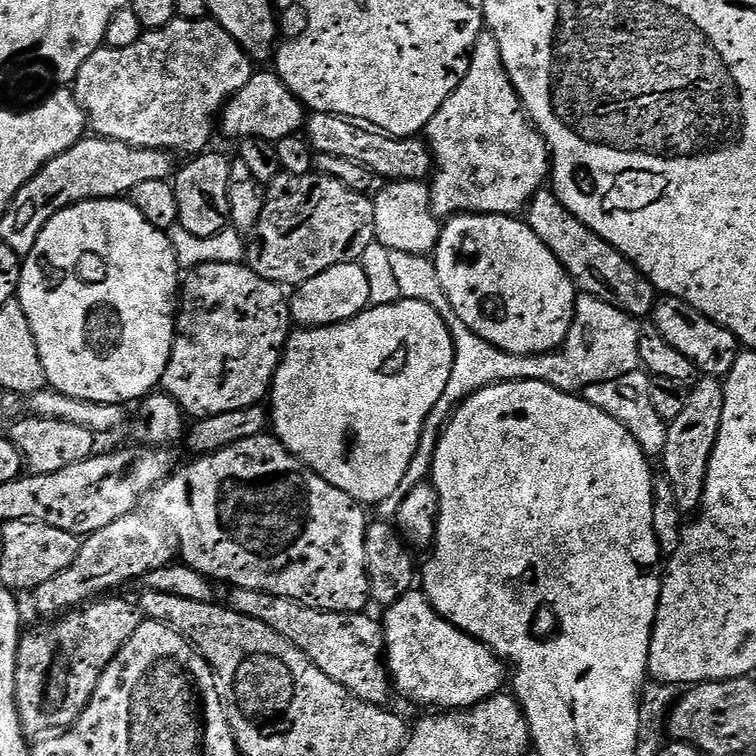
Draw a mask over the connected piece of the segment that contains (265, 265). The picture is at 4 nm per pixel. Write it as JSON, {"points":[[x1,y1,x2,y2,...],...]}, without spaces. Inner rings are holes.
{"points":[[281,171,280,176,267,185,262,218,256,223,256,231,251,233,246,248,246,263,270,282,281,286,299,286,330,270,330,266,359,261,360,255,376,243,374,203,365,193,347,188,342,182,323,174,299,176]]}

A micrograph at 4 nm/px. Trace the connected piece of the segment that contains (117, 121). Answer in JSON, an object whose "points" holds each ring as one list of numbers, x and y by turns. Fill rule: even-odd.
{"points":[[177,18,171,20,166,26,145,31,144,36,138,38,138,42,134,42,134,46,122,46,121,48,102,46,94,54,90,54,90,58,86,58,86,62,82,62,82,66,76,75,74,95,76,101,83,106,85,114,88,116,91,131,97,136,103,136,106,140,126,142,131,148,157,148,173,154,179,154,179,152,200,154,211,145,208,143,211,142,212,135,218,132,218,113,234,94,238,94,238,90,242,90,242,86,246,86,246,82,250,82,253,71,254,61,252,57,244,51,244,47,233,36,226,34,226,30,221,24,217,24,211,18,203,20,181,20]]}

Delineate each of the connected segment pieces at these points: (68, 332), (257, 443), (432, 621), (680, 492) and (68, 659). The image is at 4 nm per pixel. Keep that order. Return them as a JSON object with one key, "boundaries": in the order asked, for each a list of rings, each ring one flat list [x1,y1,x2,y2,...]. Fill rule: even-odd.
{"boundaries":[[[127,199,115,200,84,200,81,204,70,206,50,222,38,234,38,242,34,242,34,250,23,257,20,269,20,287,18,289,18,303,30,322,30,330,36,339,38,354,42,358,42,366,46,370,47,387,55,388,57,392,66,394,70,398,85,400,91,404,106,404,109,406,124,406,127,400,143,401,153,391,152,388,164,379,164,371,170,362,172,343,176,337,176,318,178,315,178,293,182,287,182,269,176,261,174,246,168,240,165,229,150,226,142,214]],[[265,434,246,438,246,442,234,442,234,446,226,446,217,452,209,452,201,455,193,464,181,467,172,473,158,489,158,497,164,503,164,516,167,527,178,545,178,556,196,572,202,573,213,582,225,580,232,588,249,588,250,590,262,590,266,594,274,594,282,598,290,598,294,602,302,602,311,608,317,608,323,612,363,612,370,604,372,591,368,581,366,570,366,530,370,523,365,505,360,504,346,490,338,490,338,486,330,486,326,478,322,478,314,470,310,470,275,435]],[[413,590,407,592,405,596,400,598,398,602,391,604,387,607,388,612,385,616,382,616,382,627,384,630,384,638,386,641,386,663,388,665,388,674,392,677,392,683,395,691,400,692,408,700,413,700,416,704,429,704,429,709,432,710,471,710,475,708,477,704,481,704,484,701,490,699,495,694,499,693,506,684,506,665,499,656,496,656,488,649,482,642,478,642,470,634,466,634,462,630,458,630,450,623,446,618,442,618,434,610,434,606,428,601,428,597,424,595,423,591]],[[704,376,691,385,682,414,678,414,678,418,674,418,668,424,666,450,662,457,663,475,672,484,674,498,678,502,681,513,695,513,703,505,706,474,710,466,710,454,714,450,714,442,722,426,723,405,723,383,715,376]],[[108,598,85,603,79,610,69,611,53,619,49,628,42,629,40,633,32,632,29,636,27,633,21,639,16,671,16,701,20,721,29,737,40,738,57,730,71,728,86,710,106,666,110,666,118,650,122,650,122,646,126,646,126,642,134,638,138,626,144,624,146,617,140,611,139,603,106,599]]]}

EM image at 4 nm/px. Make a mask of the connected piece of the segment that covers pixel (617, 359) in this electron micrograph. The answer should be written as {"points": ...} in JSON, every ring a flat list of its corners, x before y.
{"points":[[398,250,388,252,386,258,388,272,400,291,399,295,405,300,426,302,426,306,434,306,434,310,438,310,442,322,446,322,450,330,455,352,450,382,446,382,442,398,438,398,434,410,430,410,426,418,420,435,420,445,406,470,406,478,402,478,400,483,401,493,408,493,429,479,436,447,452,413,483,388,506,382,546,382,563,392,580,394,586,386,594,386,594,382,610,382,641,367,638,354,640,324,622,310,599,300,597,296,581,295,577,299,574,322,570,326,567,338,556,351,544,352,540,356,510,354,506,350,498,350,498,346,474,334,474,330,470,330,470,326,466,326,466,322,458,318,458,314,446,298,446,290,442,290,442,282,438,282,438,266,431,255,406,254,406,250]]}

